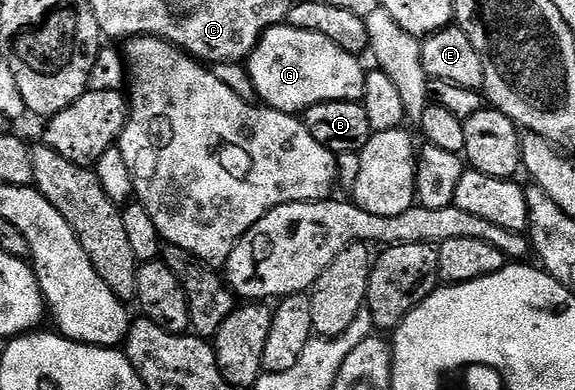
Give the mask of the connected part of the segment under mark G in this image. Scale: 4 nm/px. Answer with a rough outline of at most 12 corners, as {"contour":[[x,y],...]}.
{"contour":[[277,25],[246,60],[263,106],[363,100],[366,67]]}

